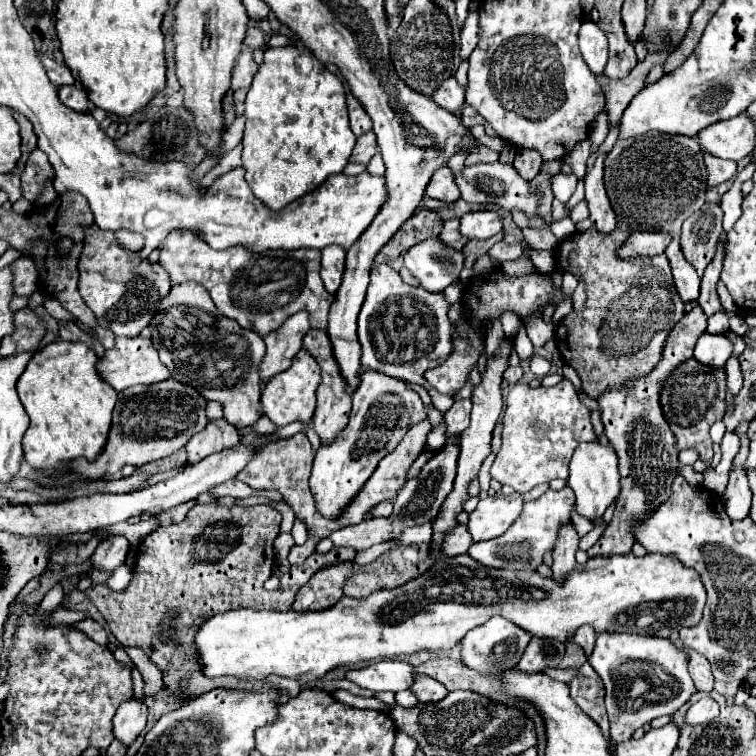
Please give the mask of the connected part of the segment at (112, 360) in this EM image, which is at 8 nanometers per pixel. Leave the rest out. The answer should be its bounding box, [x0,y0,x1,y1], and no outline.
[98,336,172,392]

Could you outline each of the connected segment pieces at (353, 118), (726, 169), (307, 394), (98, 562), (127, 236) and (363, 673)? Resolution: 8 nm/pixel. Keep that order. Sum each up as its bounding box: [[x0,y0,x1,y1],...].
[[348,94,372,136],[704,152,736,186],[262,350,320,426],[90,536,130,574],[116,230,144,250],[346,660,414,692]]

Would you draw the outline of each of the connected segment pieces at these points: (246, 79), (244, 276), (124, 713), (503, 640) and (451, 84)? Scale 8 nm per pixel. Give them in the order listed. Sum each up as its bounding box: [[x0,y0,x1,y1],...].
[[232,50,258,90],[160,230,334,338],[114,700,148,746],[462,616,532,674],[434,76,464,114]]

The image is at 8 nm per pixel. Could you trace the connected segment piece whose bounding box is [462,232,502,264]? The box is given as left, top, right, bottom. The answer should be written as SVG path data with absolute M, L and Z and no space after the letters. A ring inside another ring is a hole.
M500 232L498 236L492 236L492 238L488 238L488 240L482 240L482 242L468 242L468 244L462 248L464 264L466 264L466 254L470 254L470 258L476 256L476 260L478 260L480 256L488 254L488 250L490 250L496 242L500 242L500 240L502 240L502 232Z

